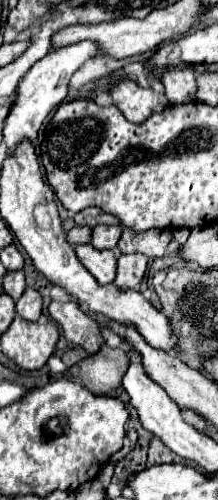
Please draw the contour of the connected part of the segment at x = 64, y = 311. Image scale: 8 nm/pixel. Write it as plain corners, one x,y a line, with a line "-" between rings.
52,300
48,312
54,322
58,322
64,330
68,342
82,346
86,352
96,354
100,346
106,342
100,330
100,324
90,318
76,302
56,302

